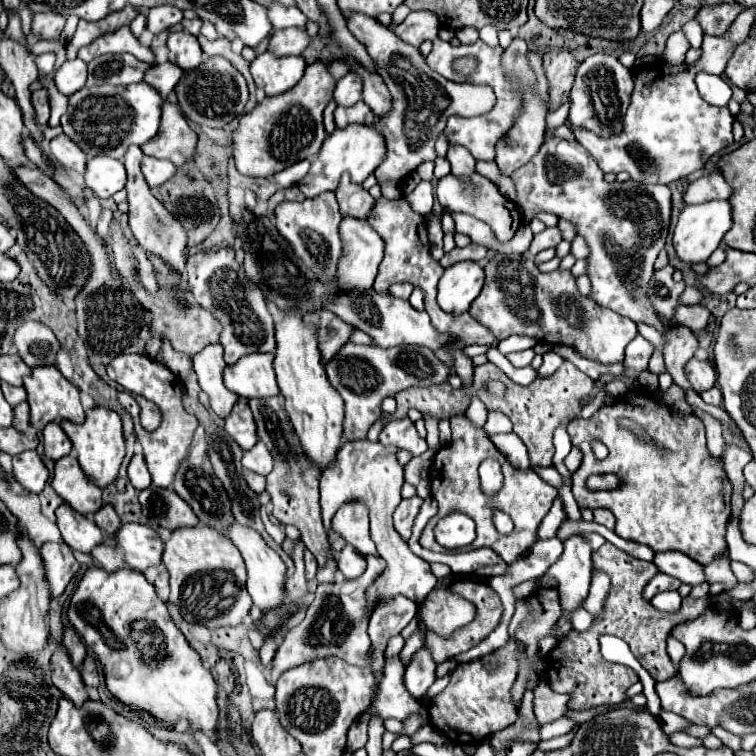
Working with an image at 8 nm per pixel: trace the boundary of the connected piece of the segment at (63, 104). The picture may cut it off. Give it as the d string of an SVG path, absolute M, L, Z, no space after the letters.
M43 77L43 81L45 81L45 85L47 85L49 93L51 93L51 119L49 119L49 127L57 127L61 115L67 109L67 97L57 91L57 87L51 81L51 77Z

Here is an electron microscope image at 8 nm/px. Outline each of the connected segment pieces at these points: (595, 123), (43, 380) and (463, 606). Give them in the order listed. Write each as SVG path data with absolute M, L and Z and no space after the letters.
M595 53L587 57L575 75L575 85L571 89L571 111L569 121L577 127L585 127L601 137L615 135L623 129L623 113L627 111L629 97L633 93L631 69L623 67L617 57L607 53Z
M55 365L35 367L25 381L25 389L27 389L27 395L29 395L33 429L41 431L47 423L61 421L61 419L69 419L73 423L83 423L85 413L83 413L83 407L81 407L81 401L79 401L79 389L71 381L67 381Z
M445 585L429 595L425 607L421 607L421 615L427 629L445 637L457 627L469 623L475 615L475 607L469 601L459 599L455 593L449 593L449 585Z

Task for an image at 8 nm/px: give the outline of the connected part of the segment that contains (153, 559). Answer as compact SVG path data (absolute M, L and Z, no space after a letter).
M125 523L119 527L115 541L125 553L127 567L135 571L145 571L149 565L155 565L161 561L163 541L147 525Z

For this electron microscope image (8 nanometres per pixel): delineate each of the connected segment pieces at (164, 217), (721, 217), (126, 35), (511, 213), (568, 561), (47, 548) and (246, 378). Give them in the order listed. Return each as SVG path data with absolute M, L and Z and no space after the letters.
M131 147L125 153L125 169L127 169L127 201L129 201L129 227L137 239L137 243L147 251L163 259L167 267L171 267L173 273L183 275L185 271L185 247L187 247L187 231L181 225L181 221L171 215L161 201L157 201L151 195L149 185L145 183L145 177L141 173L141 161L143 161L143 151L139 147Z
M727 199L707 201L701 205L685 205L683 211L679 213L679 221L673 235L673 247L679 259L689 265L705 263L709 255L719 247L723 235L731 229L731 225L733 225L733 207Z
M123 27L123 29L117 29L115 33L97 37L91 45L79 49L79 59L89 63L93 57L105 55L105 53L131 53L139 61L147 61L147 63L155 65L155 57L151 53L151 49L139 45L139 41L133 37L129 27Z
M475 173L475 175L467 177L467 179L465 179L465 177L445 175L445 177L439 181L435 193L437 193L439 203L441 203L445 209L449 209L449 211L453 211L453 213L467 213L467 215L473 215L473 217L485 221L485 223L493 229L497 241L501 241L501 243L503 243L503 241L509 241L509 239L515 235L515 231L521 227L521 215L519 215L517 205L511 203L511 201L507 201L507 199L499 193L499 189L497 189L489 179L481 177L479 173Z
M579 535L569 537L565 541L563 555L555 565L547 569L547 575L559 581L557 589L565 615L571 615L573 611L581 609L583 601L587 599L593 577L589 545Z
M45 543L41 547L41 559L51 597L57 599L65 591L73 575L79 571L79 563L75 561L71 547L65 543Z
M253 353L229 365L225 369L225 387L245 399L279 395L273 373L273 353Z

